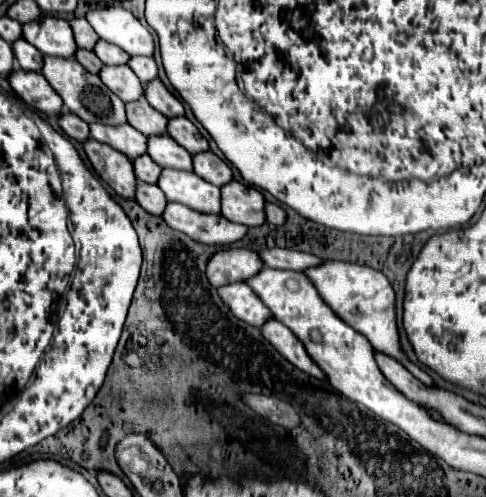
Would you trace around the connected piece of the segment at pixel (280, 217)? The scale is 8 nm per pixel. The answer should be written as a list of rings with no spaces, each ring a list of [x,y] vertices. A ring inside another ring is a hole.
[[[266,204],[266,218],[270,224],[282,226],[286,222],[286,212],[276,204]]]

